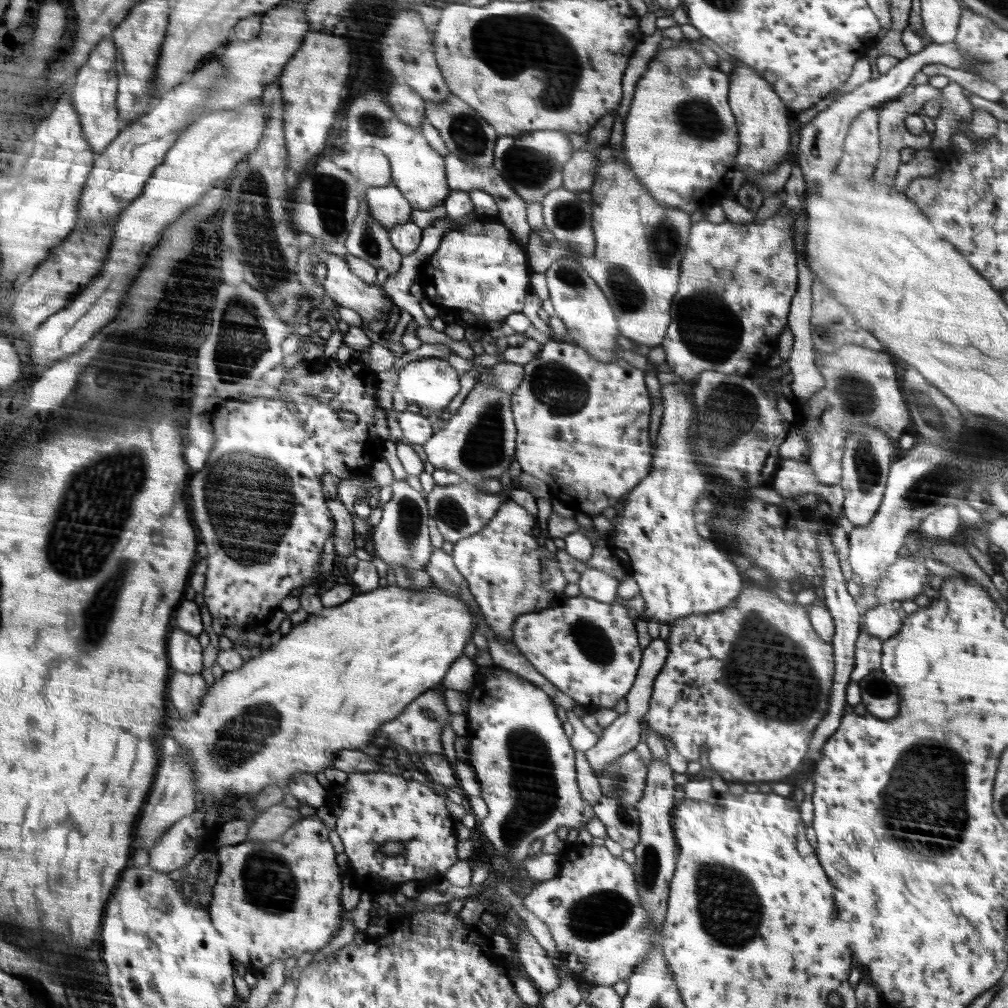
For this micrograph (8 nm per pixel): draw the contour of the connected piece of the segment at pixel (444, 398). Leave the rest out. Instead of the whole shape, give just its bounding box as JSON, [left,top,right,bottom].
[398,358,460,413]

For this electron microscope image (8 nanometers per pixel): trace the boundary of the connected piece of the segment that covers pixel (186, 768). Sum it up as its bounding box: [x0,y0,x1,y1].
[138,756,196,848]

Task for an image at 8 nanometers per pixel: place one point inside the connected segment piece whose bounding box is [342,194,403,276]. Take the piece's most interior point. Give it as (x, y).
(367, 239)

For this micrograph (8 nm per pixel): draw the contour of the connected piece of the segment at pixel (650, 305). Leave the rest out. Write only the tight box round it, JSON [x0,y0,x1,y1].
[580,144,690,346]

